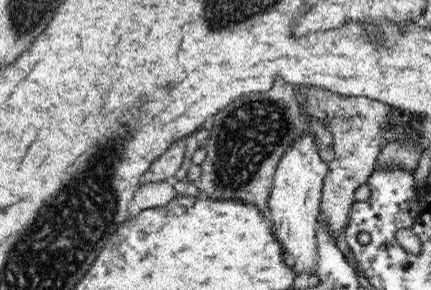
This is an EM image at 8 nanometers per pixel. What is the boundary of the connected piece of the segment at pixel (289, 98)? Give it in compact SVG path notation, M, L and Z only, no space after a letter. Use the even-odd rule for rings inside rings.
M277 80L268 92L241 96L213 116L213 126L209 130L210 136L205 146L208 154L200 165L201 176L197 182L208 199L245 201L246 204L253 204L267 213L268 198L278 162L283 158L284 151L294 144L295 138L312 127L312 118L308 118L312 113L298 106L294 92L296 88L292 88L292 84Z

